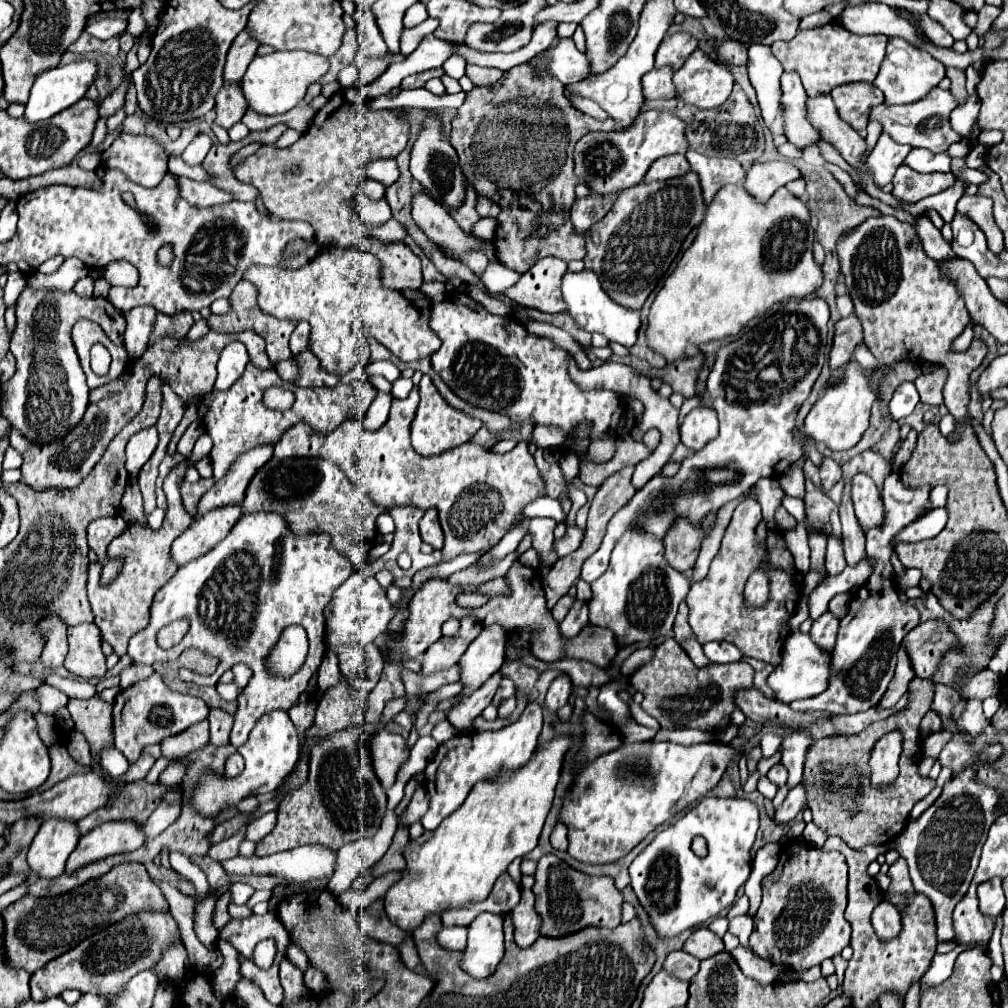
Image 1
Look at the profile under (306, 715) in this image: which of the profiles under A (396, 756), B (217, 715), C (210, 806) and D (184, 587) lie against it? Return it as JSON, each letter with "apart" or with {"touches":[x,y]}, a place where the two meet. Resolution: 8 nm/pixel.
{"A":"apart","B":"apart","C":{"touches":[294,725]},"D":{"touches":[300,702]}}

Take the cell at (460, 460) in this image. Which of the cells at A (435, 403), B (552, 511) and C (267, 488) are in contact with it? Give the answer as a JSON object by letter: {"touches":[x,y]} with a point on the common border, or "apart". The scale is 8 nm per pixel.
{"A":{"touches":[410,433]},"B":{"touches":[528,504]},"C":{"touches":[366,492]}}

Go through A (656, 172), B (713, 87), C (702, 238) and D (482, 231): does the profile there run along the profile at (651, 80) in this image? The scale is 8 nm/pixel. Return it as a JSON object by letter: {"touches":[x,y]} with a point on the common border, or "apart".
{"A":"apart","B":{"touches":[674,84]},"C":"apart","D":"apart"}

